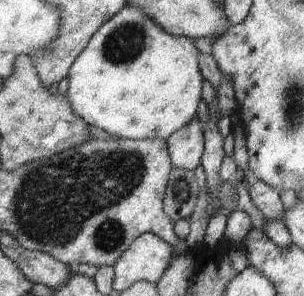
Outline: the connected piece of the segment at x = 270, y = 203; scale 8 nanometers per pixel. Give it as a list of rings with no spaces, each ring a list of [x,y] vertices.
[[[249,168],[244,171],[248,192],[254,205],[267,220],[279,220],[282,223],[283,204],[279,193],[267,182],[260,180]]]

